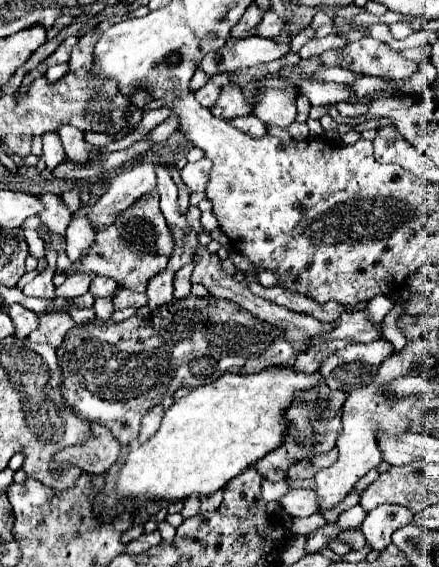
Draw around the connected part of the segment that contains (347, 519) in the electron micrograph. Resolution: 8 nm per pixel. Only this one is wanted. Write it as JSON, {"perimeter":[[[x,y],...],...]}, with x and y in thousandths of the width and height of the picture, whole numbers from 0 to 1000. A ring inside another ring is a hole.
{"perimeter":[[[813,887],[809,894],[800,894],[795,901],[786,901],[786,905],[777,905],[772,908],[772,926],[777,926],[777,933],[800,933],[800,929],[818,929],[822,922],[827,922],[827,915],[831,915],[831,901],[822,898],[822,891]]]}

